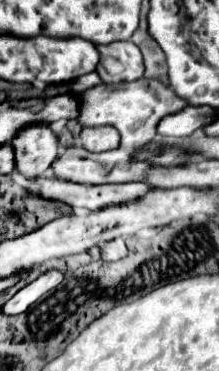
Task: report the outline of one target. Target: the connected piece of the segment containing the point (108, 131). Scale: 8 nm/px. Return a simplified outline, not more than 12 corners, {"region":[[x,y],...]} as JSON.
{"region":[[84,127],[80,141],[90,151],[120,147],[114,127]]}

